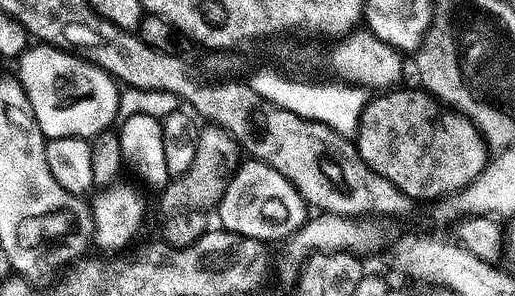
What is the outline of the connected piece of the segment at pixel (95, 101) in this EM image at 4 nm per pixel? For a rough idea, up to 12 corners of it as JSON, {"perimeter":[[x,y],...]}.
{"perimeter":[[42,43],[17,76],[44,137],[96,139],[120,120],[104,69]]}

